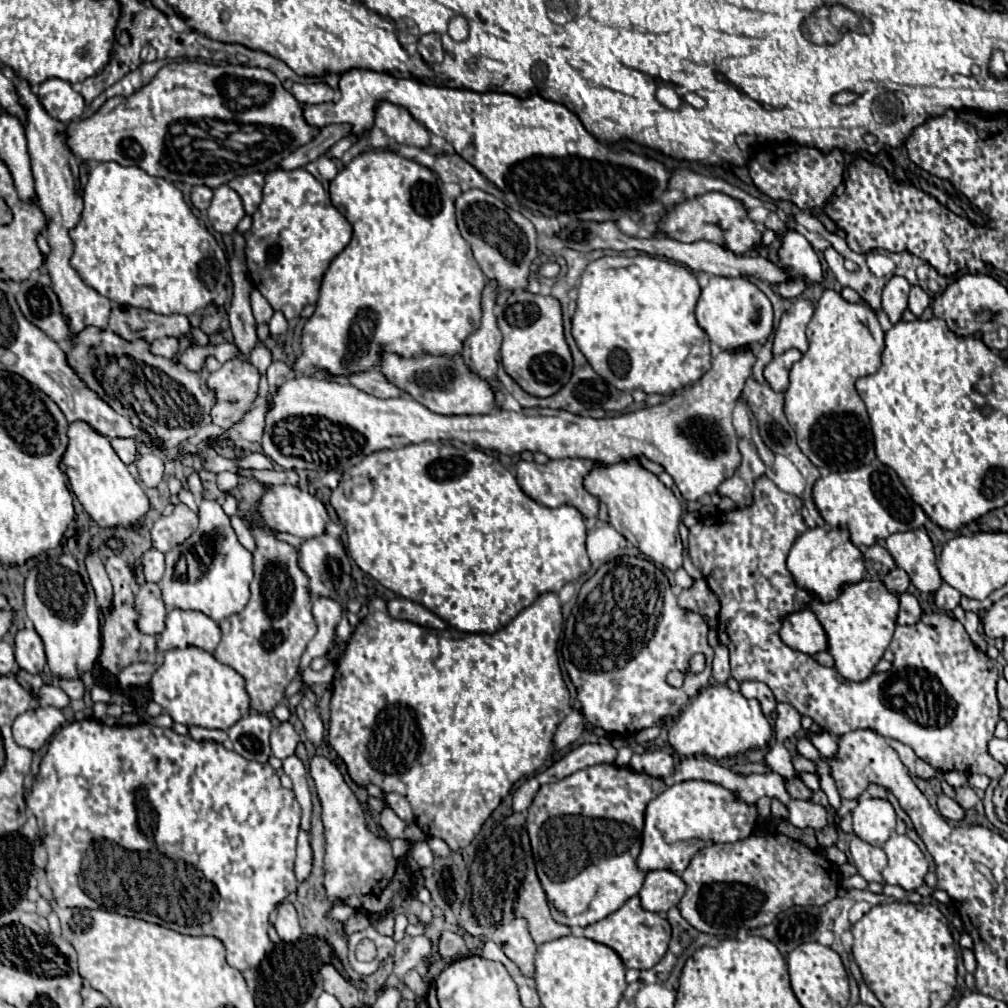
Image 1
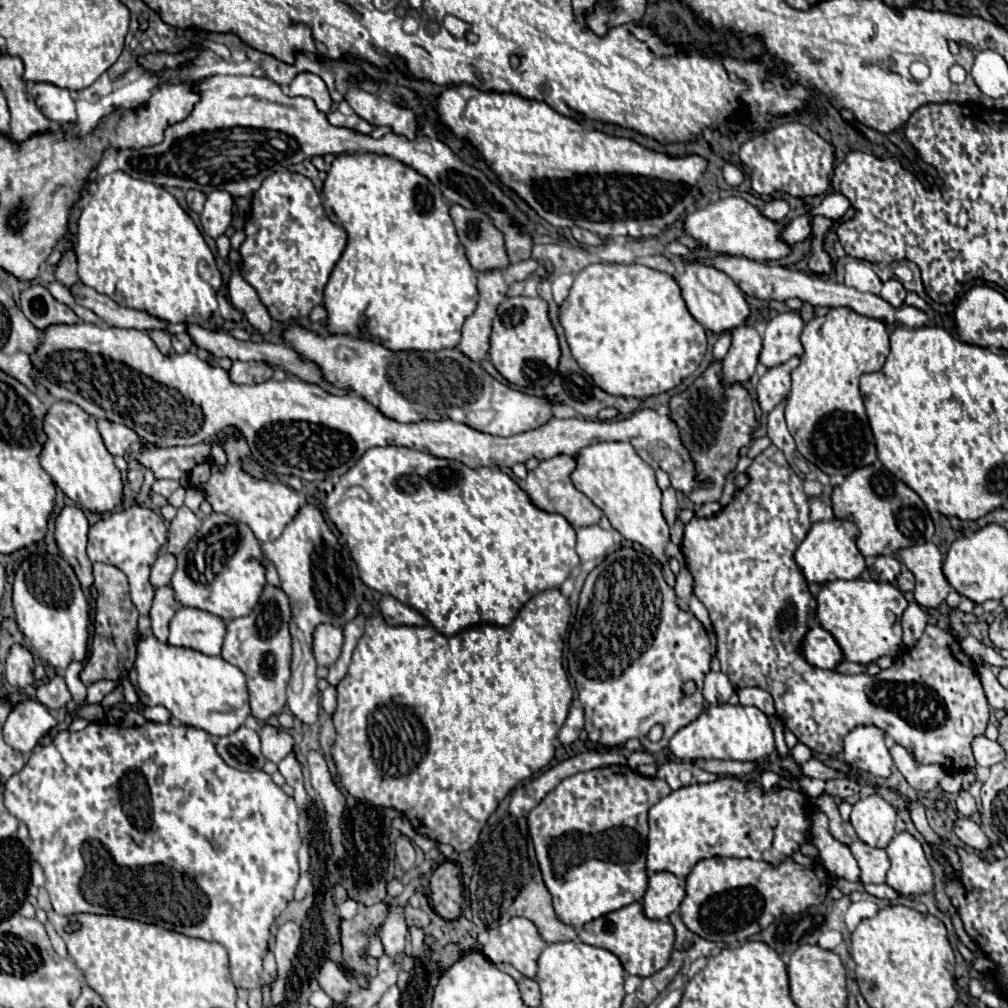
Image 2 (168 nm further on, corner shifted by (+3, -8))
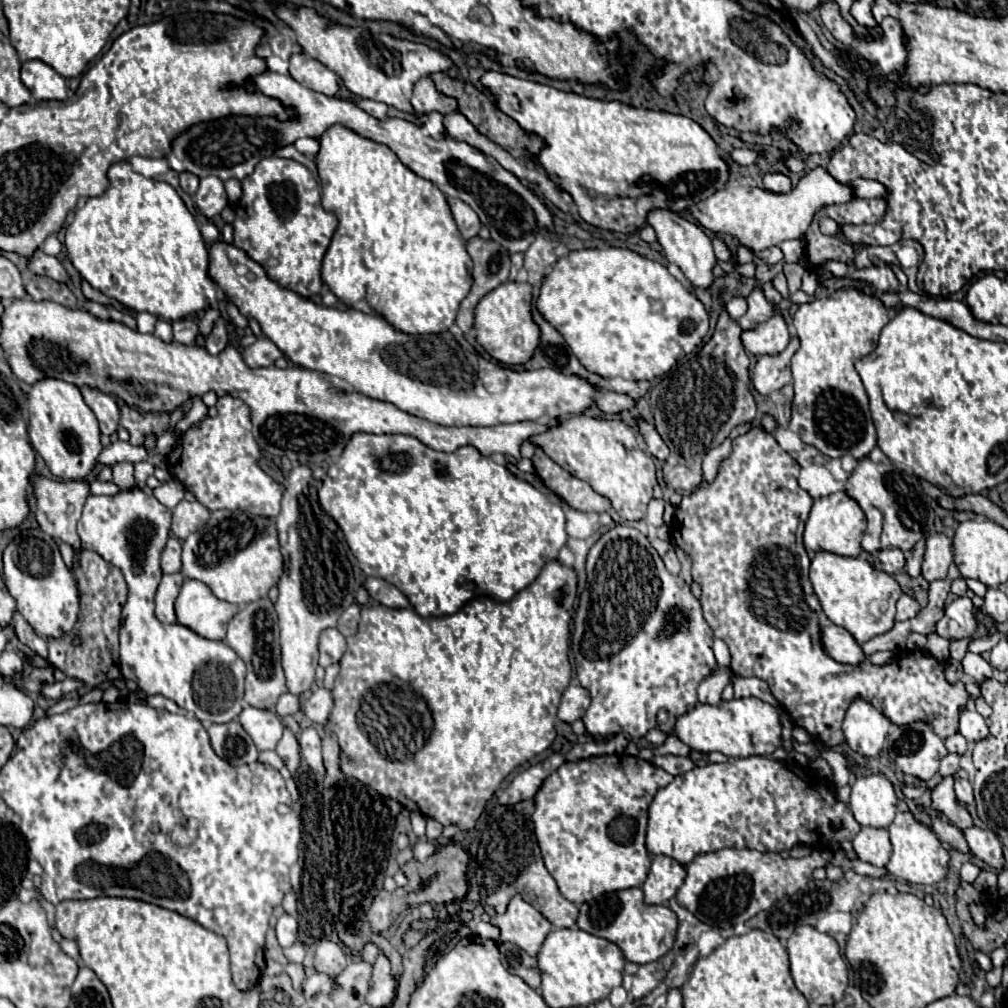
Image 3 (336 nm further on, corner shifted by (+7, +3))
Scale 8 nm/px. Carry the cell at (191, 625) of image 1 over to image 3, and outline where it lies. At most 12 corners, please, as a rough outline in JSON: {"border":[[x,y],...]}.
{"border":[[187,579],[177,623],[205,639],[225,639],[235,605]]}

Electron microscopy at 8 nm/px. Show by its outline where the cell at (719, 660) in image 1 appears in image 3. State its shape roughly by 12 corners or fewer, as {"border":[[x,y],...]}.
{"border":[[727,667],[713,669],[699,683],[699,701],[717,705],[731,683]]}

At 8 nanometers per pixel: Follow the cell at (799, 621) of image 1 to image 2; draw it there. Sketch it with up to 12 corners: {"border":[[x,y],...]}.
{"border":[[819,624],[803,642],[803,656],[817,668],[843,662],[837,640]]}

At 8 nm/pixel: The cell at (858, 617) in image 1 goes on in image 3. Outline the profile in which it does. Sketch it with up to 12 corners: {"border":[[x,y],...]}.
{"border":[[821,551],[809,579],[859,645],[893,629],[903,591],[861,557]]}

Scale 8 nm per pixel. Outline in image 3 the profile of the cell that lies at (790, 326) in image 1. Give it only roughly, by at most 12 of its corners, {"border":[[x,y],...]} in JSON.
{"border":[[775,313],[741,341],[753,355],[775,355],[789,345],[785,319]]}

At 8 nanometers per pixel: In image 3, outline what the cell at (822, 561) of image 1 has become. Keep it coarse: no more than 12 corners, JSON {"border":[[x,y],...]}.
{"border":[[845,491],[813,503],[811,553],[859,557],[865,515]]}

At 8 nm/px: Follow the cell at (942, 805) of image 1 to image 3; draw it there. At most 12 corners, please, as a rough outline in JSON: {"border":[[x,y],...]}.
{"border":[[981,827],[963,829],[969,849],[995,869],[1003,867],[1001,841]]}

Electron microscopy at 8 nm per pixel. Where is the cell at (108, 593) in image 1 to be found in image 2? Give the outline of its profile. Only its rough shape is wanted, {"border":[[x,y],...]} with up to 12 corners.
{"border":[[63,506],[55,542],[85,594],[93,586],[85,552],[89,522],[81,508]]}

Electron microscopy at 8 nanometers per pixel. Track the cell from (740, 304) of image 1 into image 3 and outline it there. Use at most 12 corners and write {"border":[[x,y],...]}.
{"border":[[673,211],[647,217],[695,289],[715,283],[711,239]]}

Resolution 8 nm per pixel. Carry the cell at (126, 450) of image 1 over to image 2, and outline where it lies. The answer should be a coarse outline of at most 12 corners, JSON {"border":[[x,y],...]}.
{"border":[[97,420],[107,450],[125,456],[132,442],[149,447],[125,424]]}

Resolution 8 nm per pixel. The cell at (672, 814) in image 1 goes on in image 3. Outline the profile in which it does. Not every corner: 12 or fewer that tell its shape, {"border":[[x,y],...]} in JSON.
{"border":[[695,767],[649,805],[647,851],[781,853],[861,825],[809,769]]}

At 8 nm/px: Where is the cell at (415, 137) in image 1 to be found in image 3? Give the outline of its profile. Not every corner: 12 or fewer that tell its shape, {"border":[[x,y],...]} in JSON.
{"border":[[275,13],[357,97],[411,113],[413,85],[451,61],[421,43]]}

